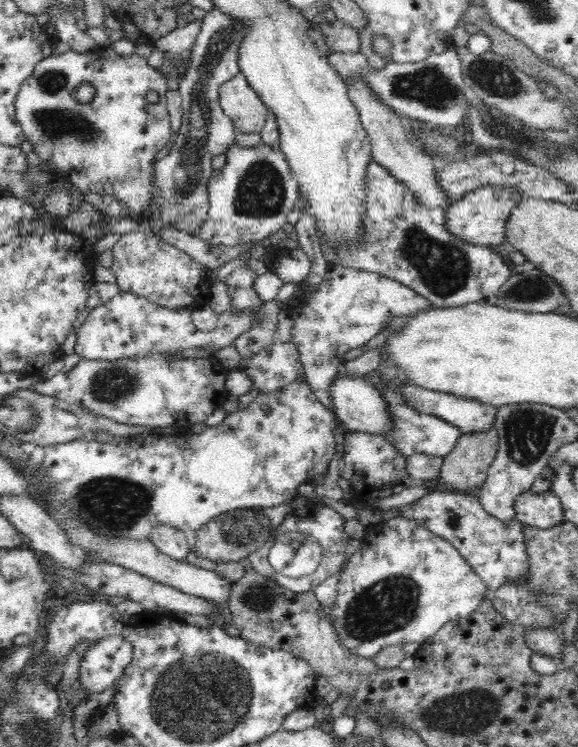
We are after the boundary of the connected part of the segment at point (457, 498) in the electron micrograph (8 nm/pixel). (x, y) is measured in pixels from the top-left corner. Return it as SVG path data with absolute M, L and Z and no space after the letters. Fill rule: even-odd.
M446 490L444 492L434 491L430 494L426 494L420 498L420 500L416 500L416 502L412 502L410 504L406 504L401 507L394 507L390 510L384 511L385 517L389 518L390 516L394 518L409 518L413 520L418 526L430 531L430 533L441 537L442 539L450 542L456 550L460 551L460 554L468 561L468 564L474 569L474 572L487 584L487 588L496 590L501 584L511 583L512 581L516 583L525 583L526 575L528 574L528 557L527 557L527 550L526 550L526 543L524 543L524 525L522 522L518 521L517 519L510 520L510 522L500 522L497 518L494 518L491 514L486 512L486 509L482 506L482 503L479 501L479 497L477 493L472 494L468 492L462 491L452 491Z

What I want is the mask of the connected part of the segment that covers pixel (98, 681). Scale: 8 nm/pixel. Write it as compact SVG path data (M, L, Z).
M108 636L90 645L79 668L86 694L104 692L114 686L132 659L132 643L121 636Z

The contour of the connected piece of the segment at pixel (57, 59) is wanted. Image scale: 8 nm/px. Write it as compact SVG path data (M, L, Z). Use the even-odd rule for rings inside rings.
M97 46L90 52L64 52L64 54L58 54L58 56L50 56L40 60L36 66L36 70L21 84L20 90L17 92L15 106L15 115L17 121L21 124L25 140L28 140L33 146L33 151L38 154L42 162L50 164L54 168L54 175L59 178L64 178L66 181L70 181L72 188L78 190L82 194L94 194L110 195L119 200L129 210L129 218L134 221L142 221L148 214L150 214L151 205L153 204L152 192L154 192L154 164L156 164L156 156L158 152L166 146L168 140L170 140L170 134L172 134L171 120L169 117L169 110L167 109L166 93L168 87L167 75L160 73L158 69L153 68L148 63L148 58L141 56L138 52L134 52L129 56L118 56L111 46ZM82 84L91 84L95 88L94 96L91 101L87 103L80 103L78 99L72 97L72 92L82 86ZM148 92L158 93L158 102L150 103L146 100L146 94Z

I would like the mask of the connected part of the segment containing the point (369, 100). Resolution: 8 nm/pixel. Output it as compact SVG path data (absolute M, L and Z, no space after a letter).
M354 75L347 80L349 97L359 112L359 117L364 129L368 133L368 140L372 145L372 160L378 162L384 168L387 168L396 178L404 182L411 191L414 191L415 198L426 207L448 209L448 206L454 202L447 196L445 190L440 188L436 180L435 159L423 151L418 146L412 146L408 142L408 136L404 132L404 126L398 114L387 107L386 103L378 100L374 95L372 87L368 81L360 75Z

